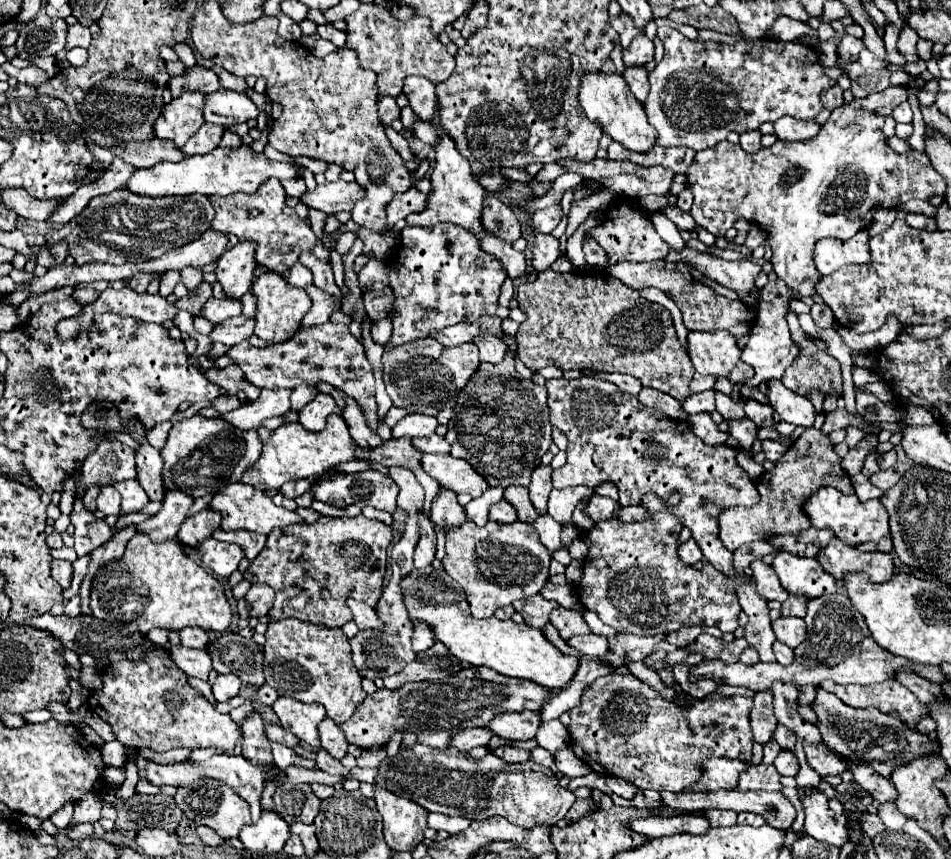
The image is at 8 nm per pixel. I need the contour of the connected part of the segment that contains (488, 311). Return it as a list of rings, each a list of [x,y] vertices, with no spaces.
[[[407,225],[401,231],[401,245],[389,267],[389,287],[395,293],[395,303],[391,309],[393,337],[385,345],[385,351],[391,345],[427,337],[431,329],[443,329],[463,321],[471,323],[481,315],[495,315],[499,287],[505,279],[503,265],[495,257],[487,257],[467,229],[459,229],[459,225]]]

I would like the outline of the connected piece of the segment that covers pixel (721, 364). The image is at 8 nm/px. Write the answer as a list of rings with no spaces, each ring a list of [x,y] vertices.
[[[691,331],[687,335],[687,353],[697,373],[727,377],[731,383],[750,379],[754,375],[751,365],[741,361],[737,339],[727,331]]]

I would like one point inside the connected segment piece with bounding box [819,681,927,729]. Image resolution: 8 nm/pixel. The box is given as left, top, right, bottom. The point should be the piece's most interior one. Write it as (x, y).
(890, 696)

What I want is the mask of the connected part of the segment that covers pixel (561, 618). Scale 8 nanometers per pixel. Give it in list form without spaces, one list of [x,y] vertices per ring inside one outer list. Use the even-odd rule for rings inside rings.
[[[557,607],[551,611],[549,615],[549,623],[559,631],[559,635],[563,639],[573,637],[573,635],[583,635],[583,633],[591,633],[589,625],[583,621],[581,613],[575,609],[565,609],[565,607]]]

